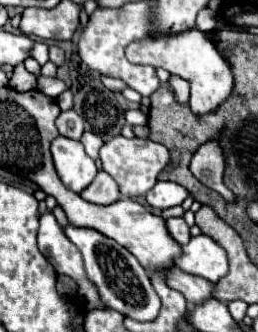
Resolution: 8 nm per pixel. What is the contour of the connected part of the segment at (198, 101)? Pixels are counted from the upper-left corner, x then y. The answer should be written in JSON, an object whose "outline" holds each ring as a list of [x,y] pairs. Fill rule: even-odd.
{"outline":[[[192,28],[186,34],[156,34],[156,38],[146,38],[144,42],[134,42],[126,48],[126,58],[132,64],[148,64],[152,68],[164,68],[174,76],[190,82],[190,106],[194,114],[208,114],[220,106],[232,92],[234,80],[228,62],[220,56],[214,42],[206,38],[204,32]]]}

